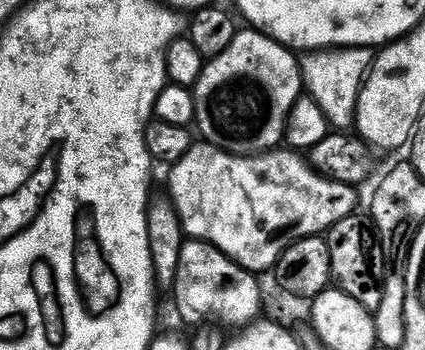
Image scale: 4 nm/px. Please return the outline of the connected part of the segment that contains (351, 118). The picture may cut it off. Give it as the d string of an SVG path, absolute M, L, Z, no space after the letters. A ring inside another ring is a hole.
M344 47L311 51L300 59L302 82L309 98L316 101L328 117L331 128L350 129L355 126L358 113L358 98L362 85L374 64L375 52L369 47ZM350 127L350 128L346 128Z

